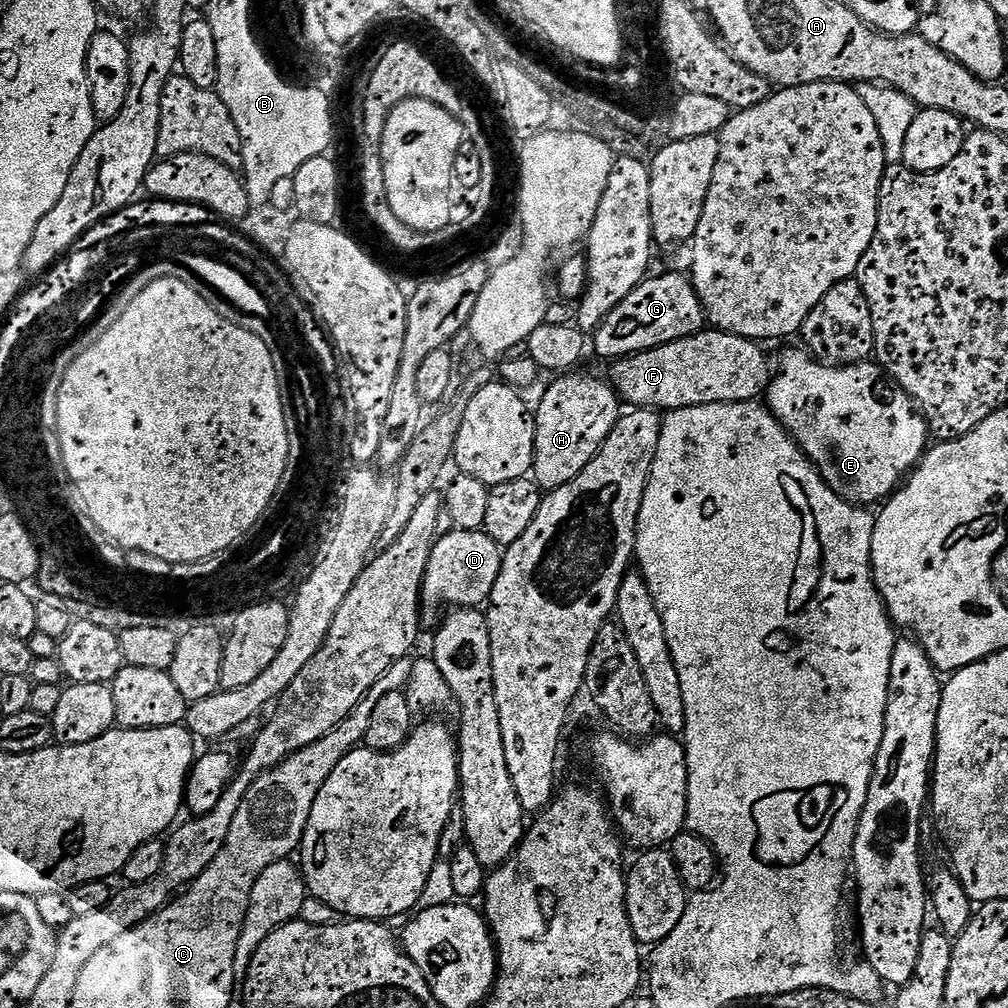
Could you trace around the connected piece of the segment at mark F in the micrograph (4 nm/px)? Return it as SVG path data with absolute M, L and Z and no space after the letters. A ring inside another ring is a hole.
M701 330L694 336L687 336L669 344L660 344L645 352L635 352L632 356L621 356L615 361L610 375L610 383L625 405L655 410L675 410L699 404L743 404L757 399L770 383L768 356L761 345L733 332Z

